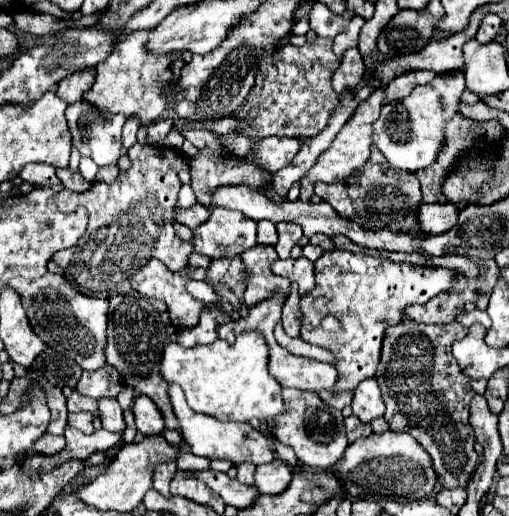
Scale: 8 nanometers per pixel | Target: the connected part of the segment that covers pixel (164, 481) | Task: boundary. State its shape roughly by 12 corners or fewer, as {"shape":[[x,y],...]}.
{"shape":[[175,462],[157,464],[153,470],[153,488],[163,496],[177,472]]}

